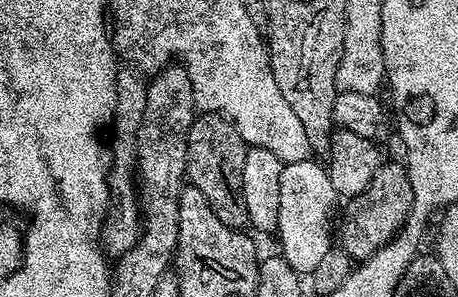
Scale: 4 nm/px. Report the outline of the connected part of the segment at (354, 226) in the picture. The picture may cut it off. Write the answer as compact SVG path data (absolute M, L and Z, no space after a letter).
M384 161L382 166L377 168L377 172L373 172L373 180L369 184L369 188L365 188L365 192L361 192L356 198L346 199L344 208L341 210L341 218L343 214L343 223L337 226L337 242L343 247L346 254L352 260L362 260L368 258L373 252L377 252L379 246L385 245L390 238L395 237L399 233L403 222L407 219L407 214L411 210L413 204L413 188L409 184L409 176L407 175L407 167L402 161L391 162Z

